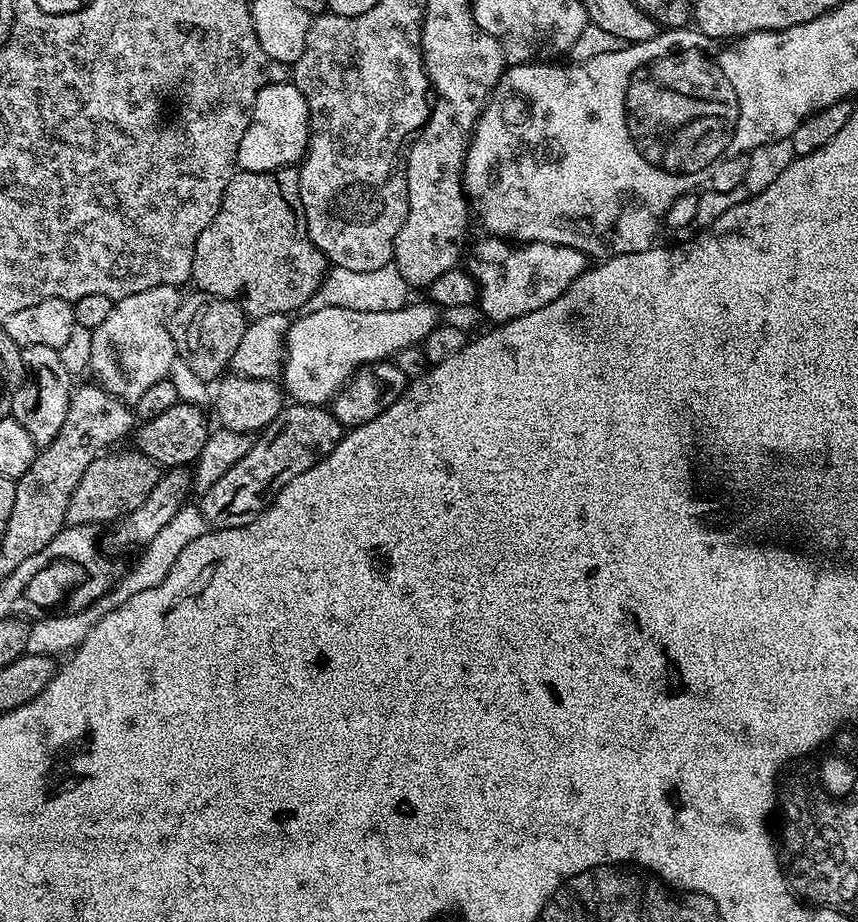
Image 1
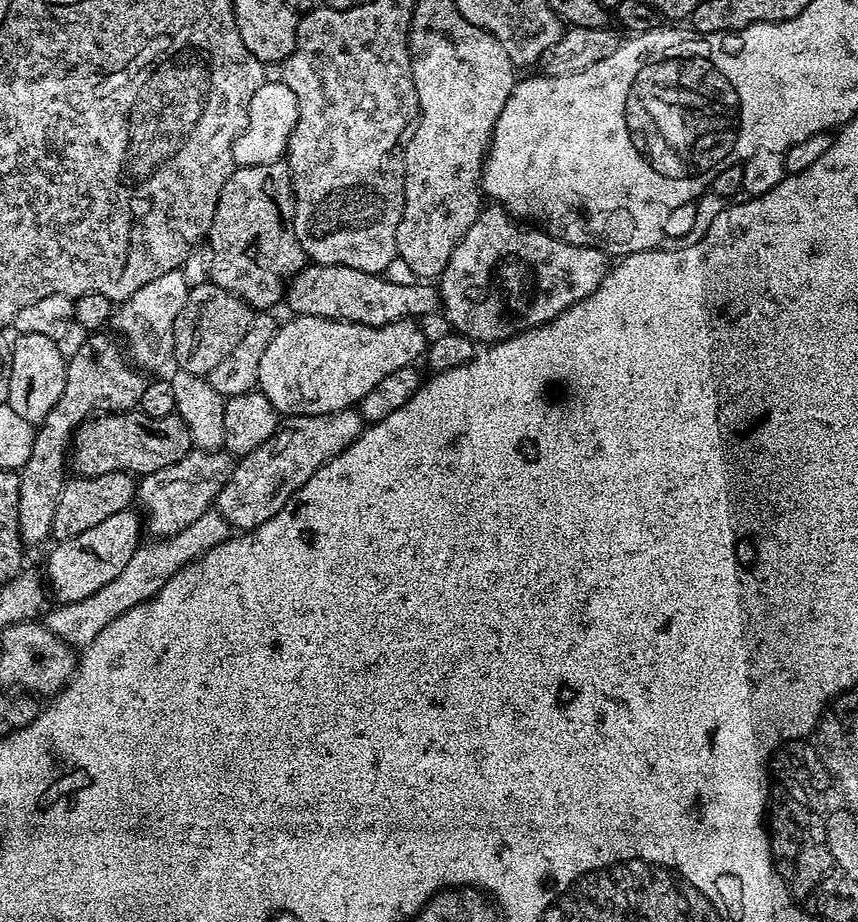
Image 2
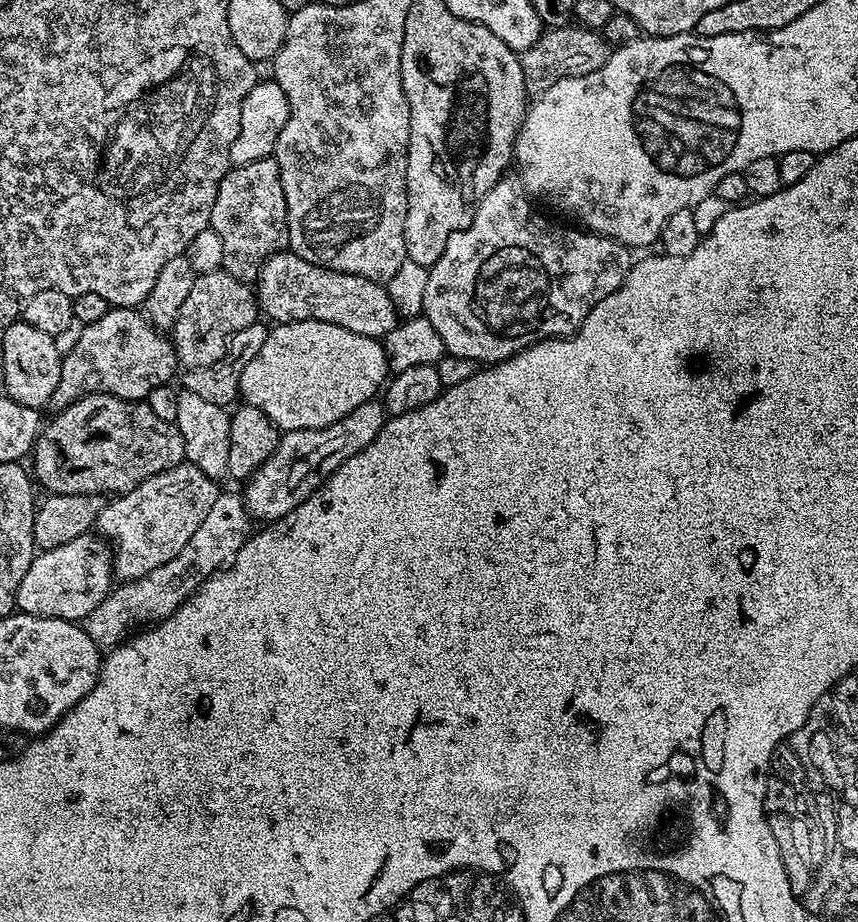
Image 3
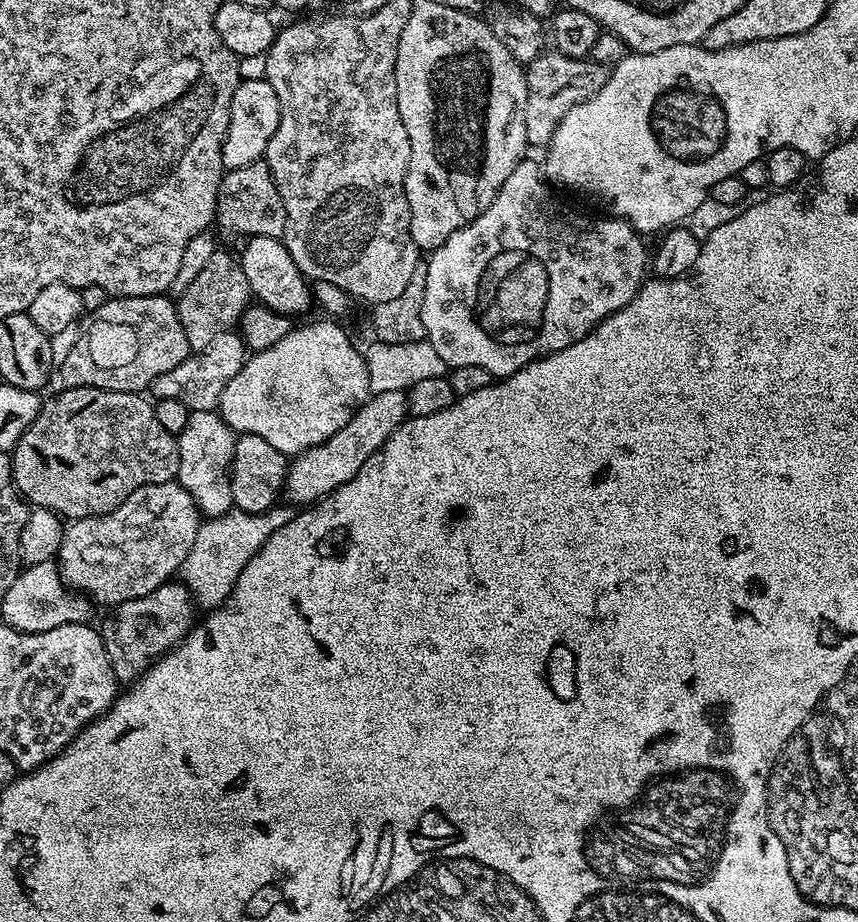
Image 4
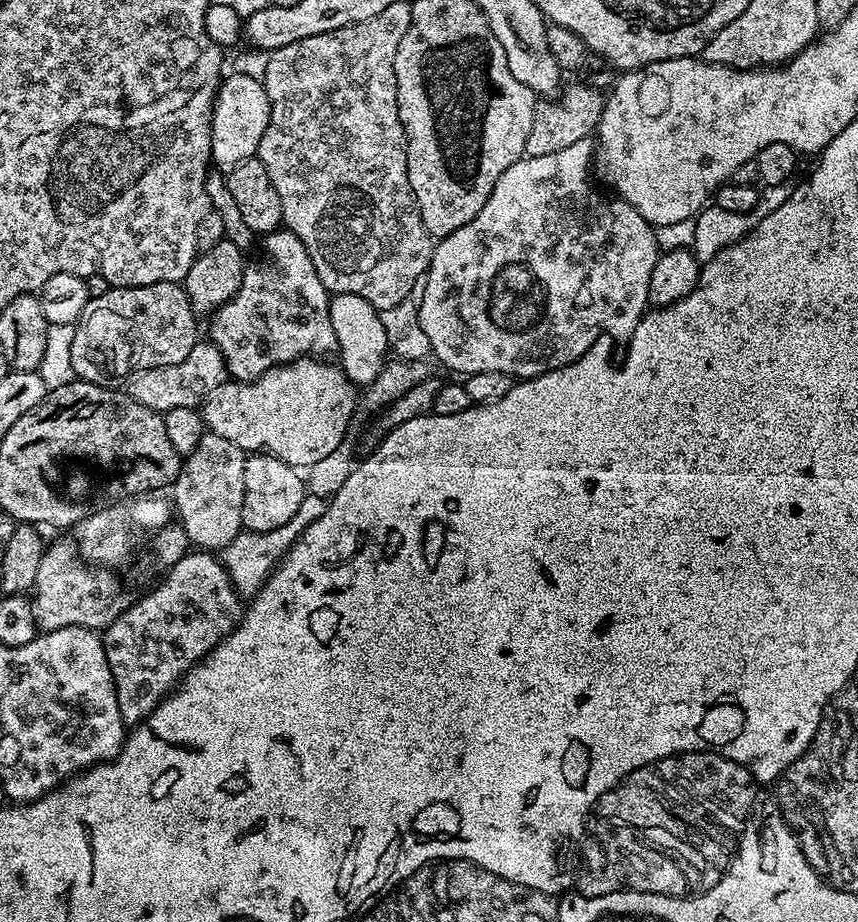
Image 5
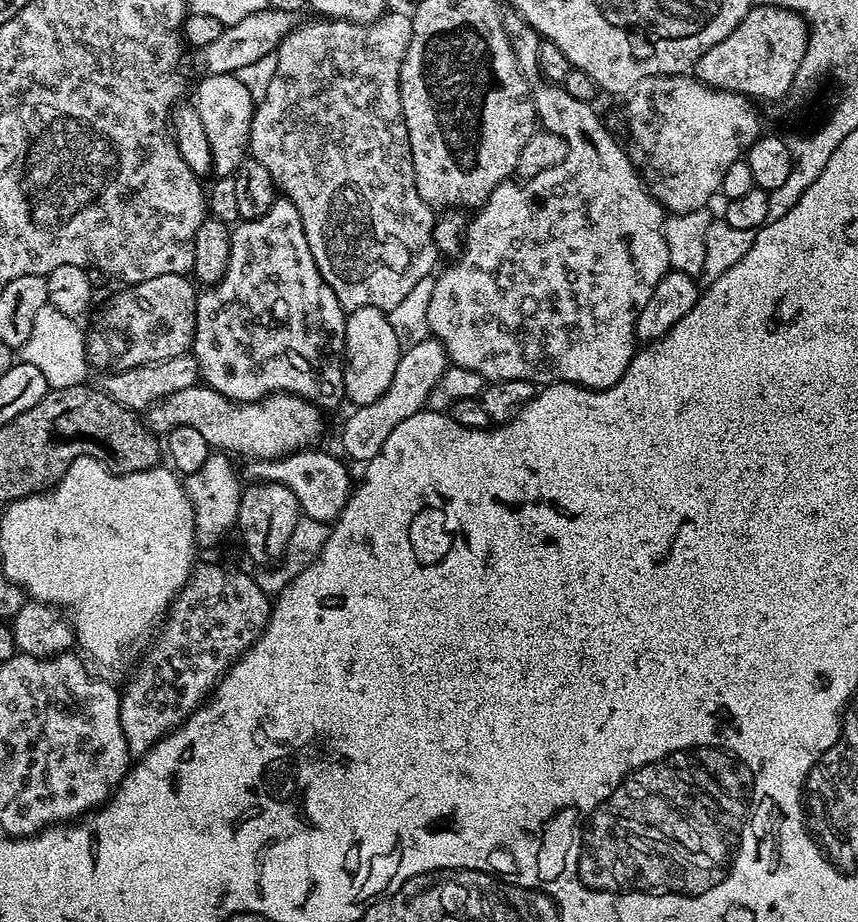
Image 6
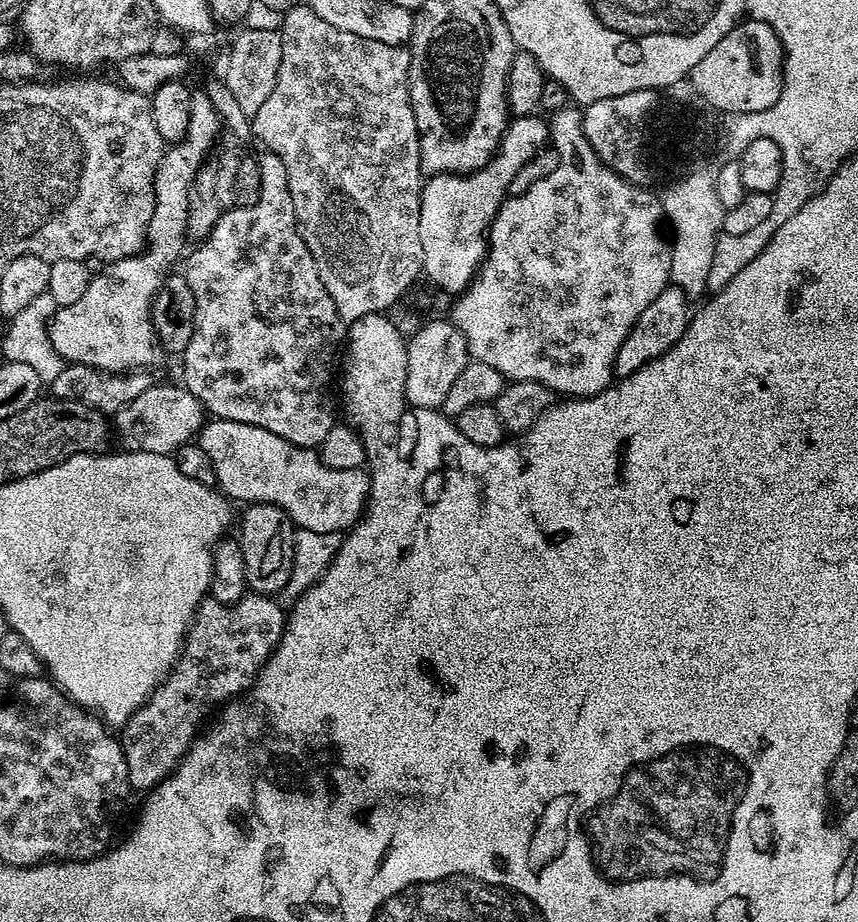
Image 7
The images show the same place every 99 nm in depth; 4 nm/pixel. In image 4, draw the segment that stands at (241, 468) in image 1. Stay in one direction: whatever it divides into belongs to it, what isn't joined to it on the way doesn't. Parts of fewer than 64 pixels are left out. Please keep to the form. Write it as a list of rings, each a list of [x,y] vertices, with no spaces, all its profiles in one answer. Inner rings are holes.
[[[407,391],[371,393],[368,401],[356,410],[350,422],[346,422],[346,426],[338,430],[338,434],[301,452],[289,463],[283,495],[289,496],[293,505],[300,504],[296,506],[311,506],[317,500],[324,499],[338,486],[350,482],[350,478],[354,478],[354,474],[362,470],[362,466],[382,447],[386,438],[390,438],[390,434],[394,434],[394,430],[398,430],[398,426],[409,419],[409,416]]]

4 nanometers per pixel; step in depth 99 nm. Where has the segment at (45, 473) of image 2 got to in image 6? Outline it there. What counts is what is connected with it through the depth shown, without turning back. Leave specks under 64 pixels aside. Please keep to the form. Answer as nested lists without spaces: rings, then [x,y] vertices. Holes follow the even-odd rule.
[[[162,274],[121,289],[105,302],[92,329],[87,329],[87,359],[93,369],[121,372],[191,353],[196,333],[198,288],[187,275]]]

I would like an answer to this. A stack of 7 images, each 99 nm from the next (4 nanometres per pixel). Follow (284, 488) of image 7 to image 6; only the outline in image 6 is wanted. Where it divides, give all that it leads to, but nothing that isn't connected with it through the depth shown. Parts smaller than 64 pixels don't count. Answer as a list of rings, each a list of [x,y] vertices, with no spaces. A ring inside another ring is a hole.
[[[301,450],[290,452],[286,456],[275,459],[256,458],[248,468],[248,480],[263,482],[269,480],[275,484],[286,486],[298,498],[301,513],[309,520],[317,520],[323,524],[335,522],[340,512],[346,506],[348,497],[352,494],[354,480],[348,477],[349,465],[339,455],[331,456],[328,452],[317,450]]]

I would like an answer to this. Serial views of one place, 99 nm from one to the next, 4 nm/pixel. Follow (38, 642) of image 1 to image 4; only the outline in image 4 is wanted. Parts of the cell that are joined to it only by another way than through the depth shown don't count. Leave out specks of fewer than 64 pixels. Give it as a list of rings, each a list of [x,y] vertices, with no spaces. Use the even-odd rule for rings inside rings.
[[[277,506],[261,513],[231,510],[201,523],[194,544],[178,571],[179,579],[187,586],[188,593],[201,609],[219,608],[224,603],[234,590],[242,570],[246,570],[246,562],[258,554],[274,530],[282,530],[282,526],[292,520],[294,512],[291,507],[288,508]]]

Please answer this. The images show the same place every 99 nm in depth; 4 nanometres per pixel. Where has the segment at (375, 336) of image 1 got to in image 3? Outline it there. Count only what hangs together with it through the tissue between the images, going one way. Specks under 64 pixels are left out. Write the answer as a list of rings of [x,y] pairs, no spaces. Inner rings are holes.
[[[299,320],[289,324],[276,324],[262,342],[262,350],[242,370],[240,396],[243,403],[254,406],[266,414],[281,433],[294,430],[329,428],[334,422],[346,418],[350,410],[373,399],[385,387],[390,376],[387,350],[380,340],[342,330],[330,322]]]

